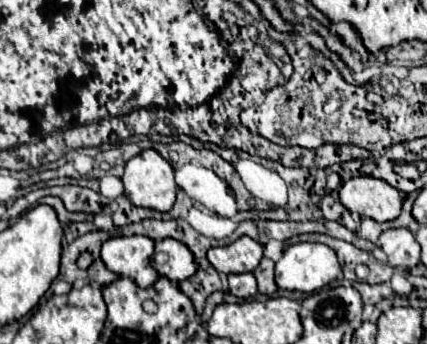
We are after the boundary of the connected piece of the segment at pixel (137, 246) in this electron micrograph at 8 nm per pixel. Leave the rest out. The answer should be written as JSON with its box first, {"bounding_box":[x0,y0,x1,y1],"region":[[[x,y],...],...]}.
{"bounding_box":[100,235,158,289],"region":[[[144,235],[112,237],[102,243],[100,259],[112,273],[128,277],[146,289],[158,279],[158,273],[150,265],[150,253],[154,253],[154,241]]]}

